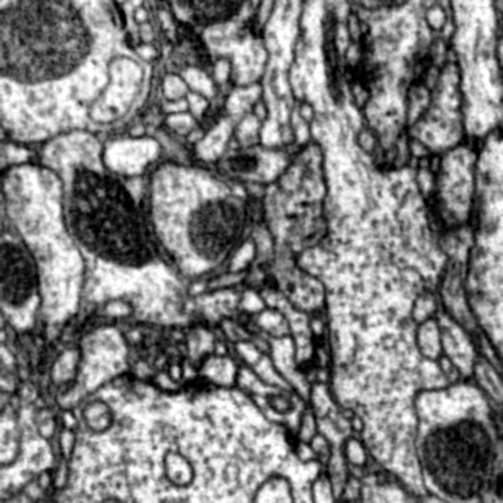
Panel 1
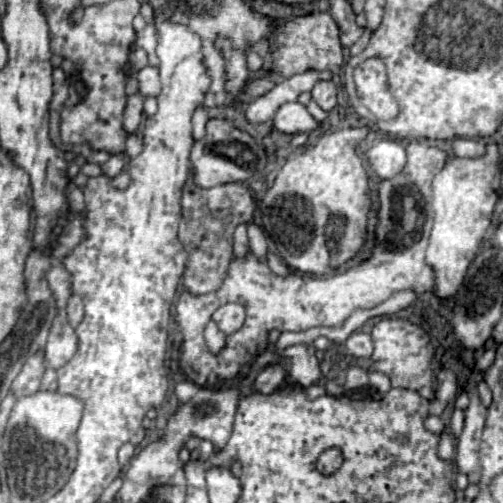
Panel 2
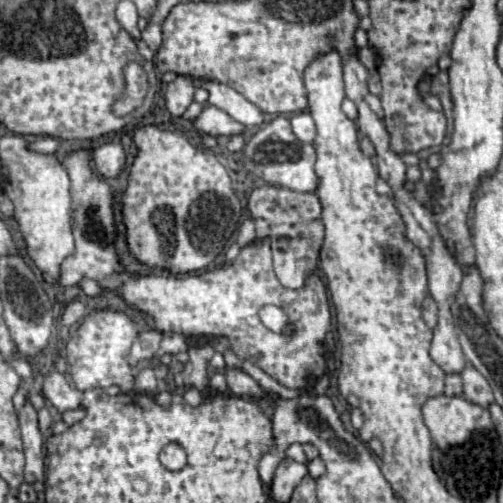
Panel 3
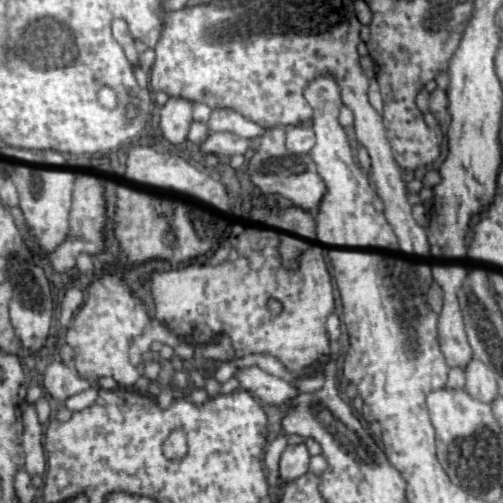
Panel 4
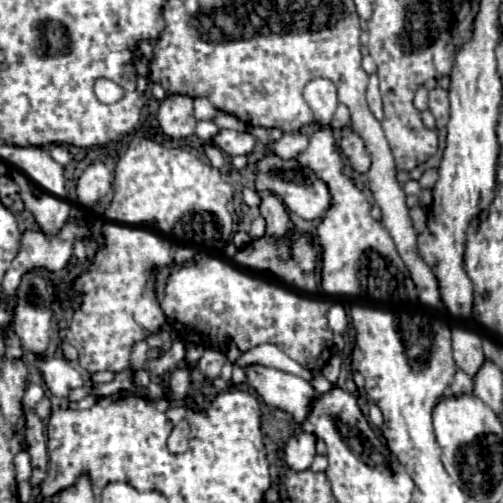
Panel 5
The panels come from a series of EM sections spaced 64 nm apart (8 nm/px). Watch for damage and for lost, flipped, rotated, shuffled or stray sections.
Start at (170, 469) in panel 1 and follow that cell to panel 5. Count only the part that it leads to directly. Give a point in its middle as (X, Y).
(178, 442)

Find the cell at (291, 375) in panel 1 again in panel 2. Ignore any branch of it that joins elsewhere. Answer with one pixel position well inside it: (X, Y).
(215, 339)

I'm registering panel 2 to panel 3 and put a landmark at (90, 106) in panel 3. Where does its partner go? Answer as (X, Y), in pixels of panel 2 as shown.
(412, 106)

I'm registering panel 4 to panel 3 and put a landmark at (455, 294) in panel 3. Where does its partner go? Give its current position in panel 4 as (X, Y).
(459, 276)

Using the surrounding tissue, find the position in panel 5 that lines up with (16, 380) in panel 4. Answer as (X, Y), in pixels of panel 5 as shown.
(19, 377)

